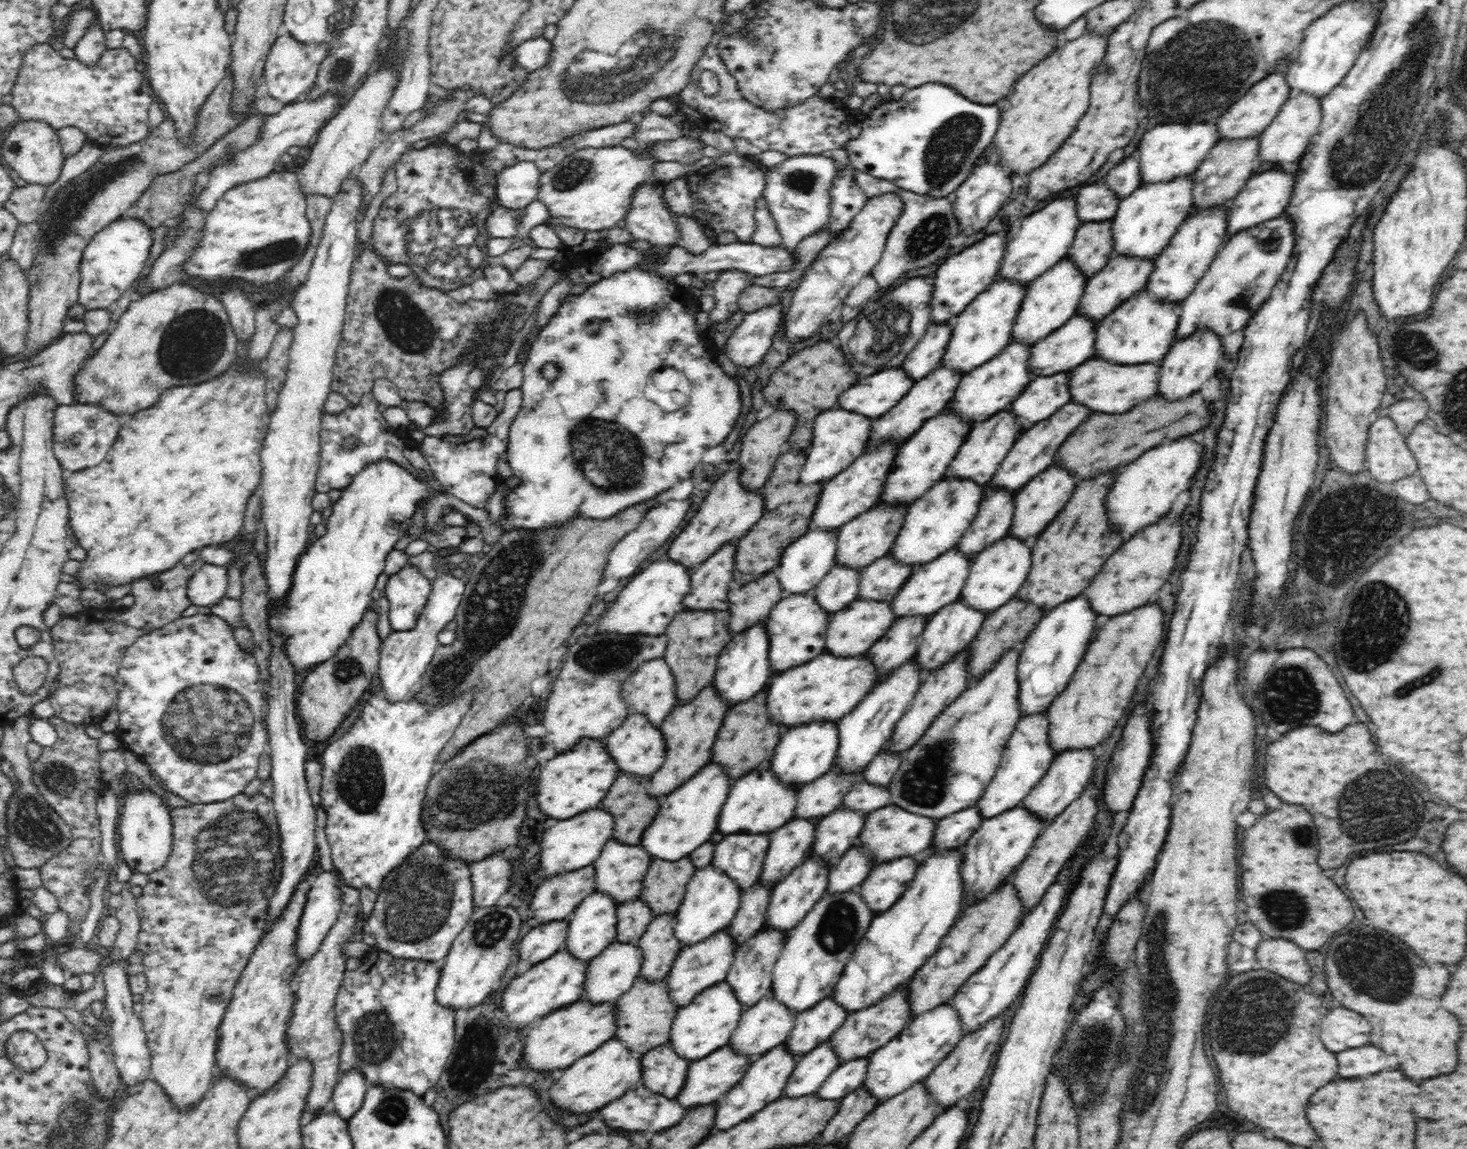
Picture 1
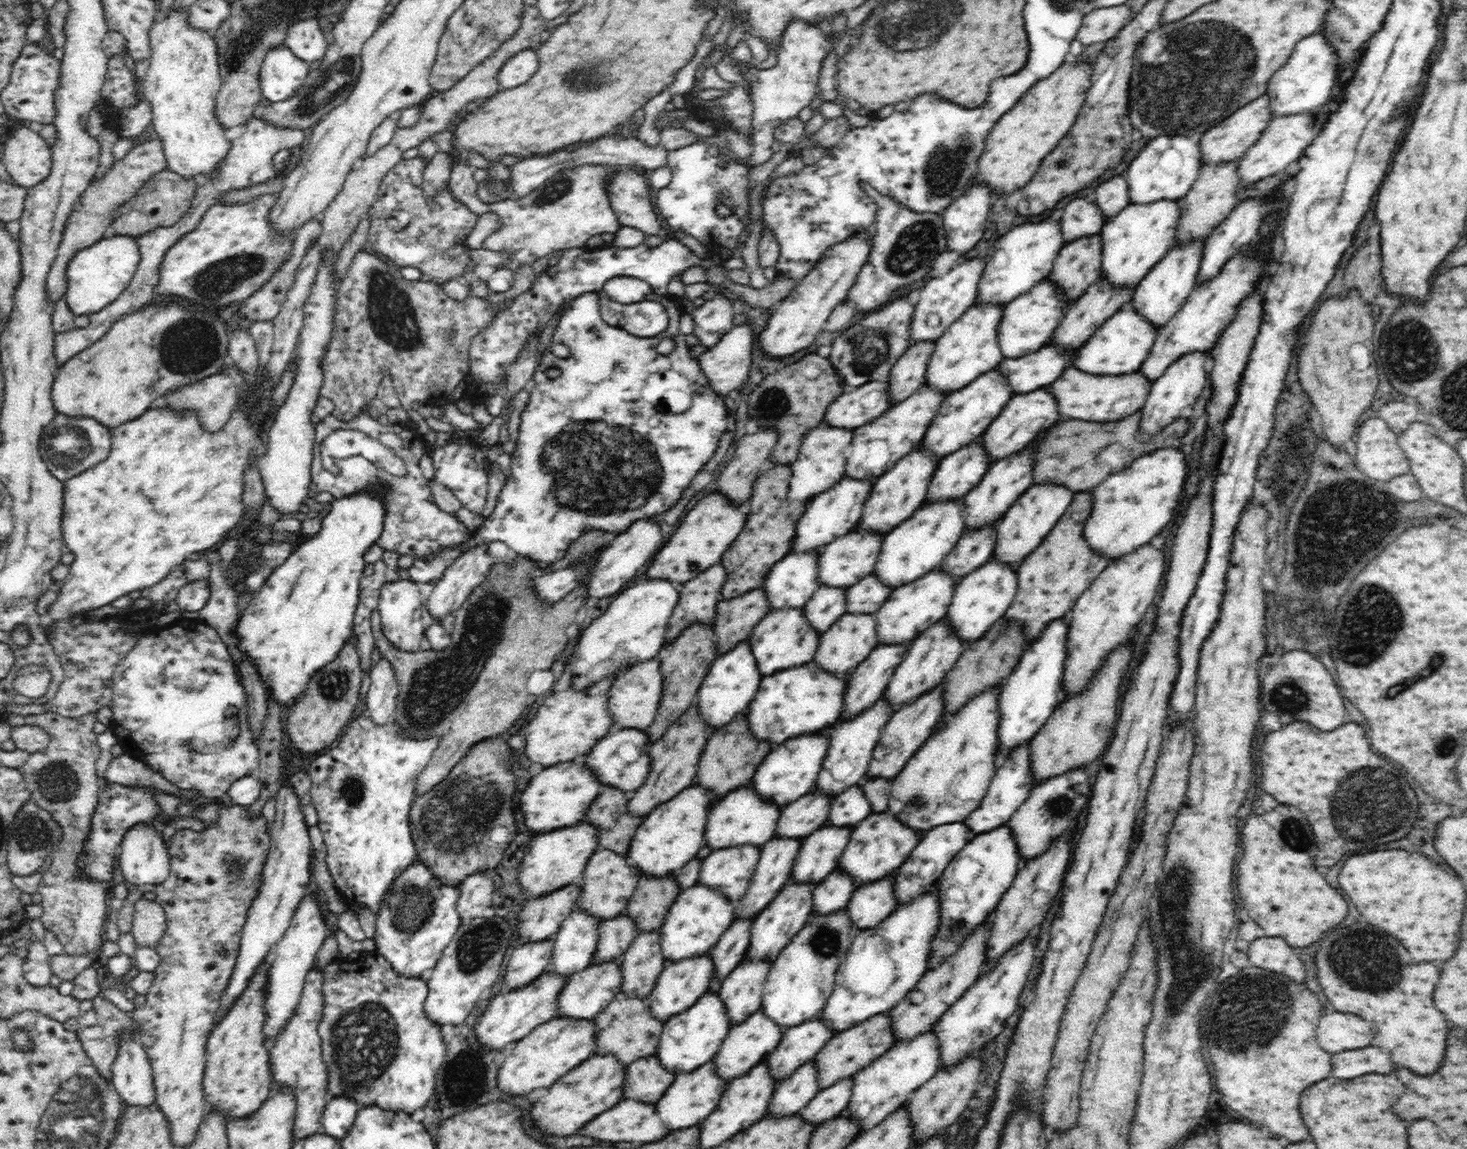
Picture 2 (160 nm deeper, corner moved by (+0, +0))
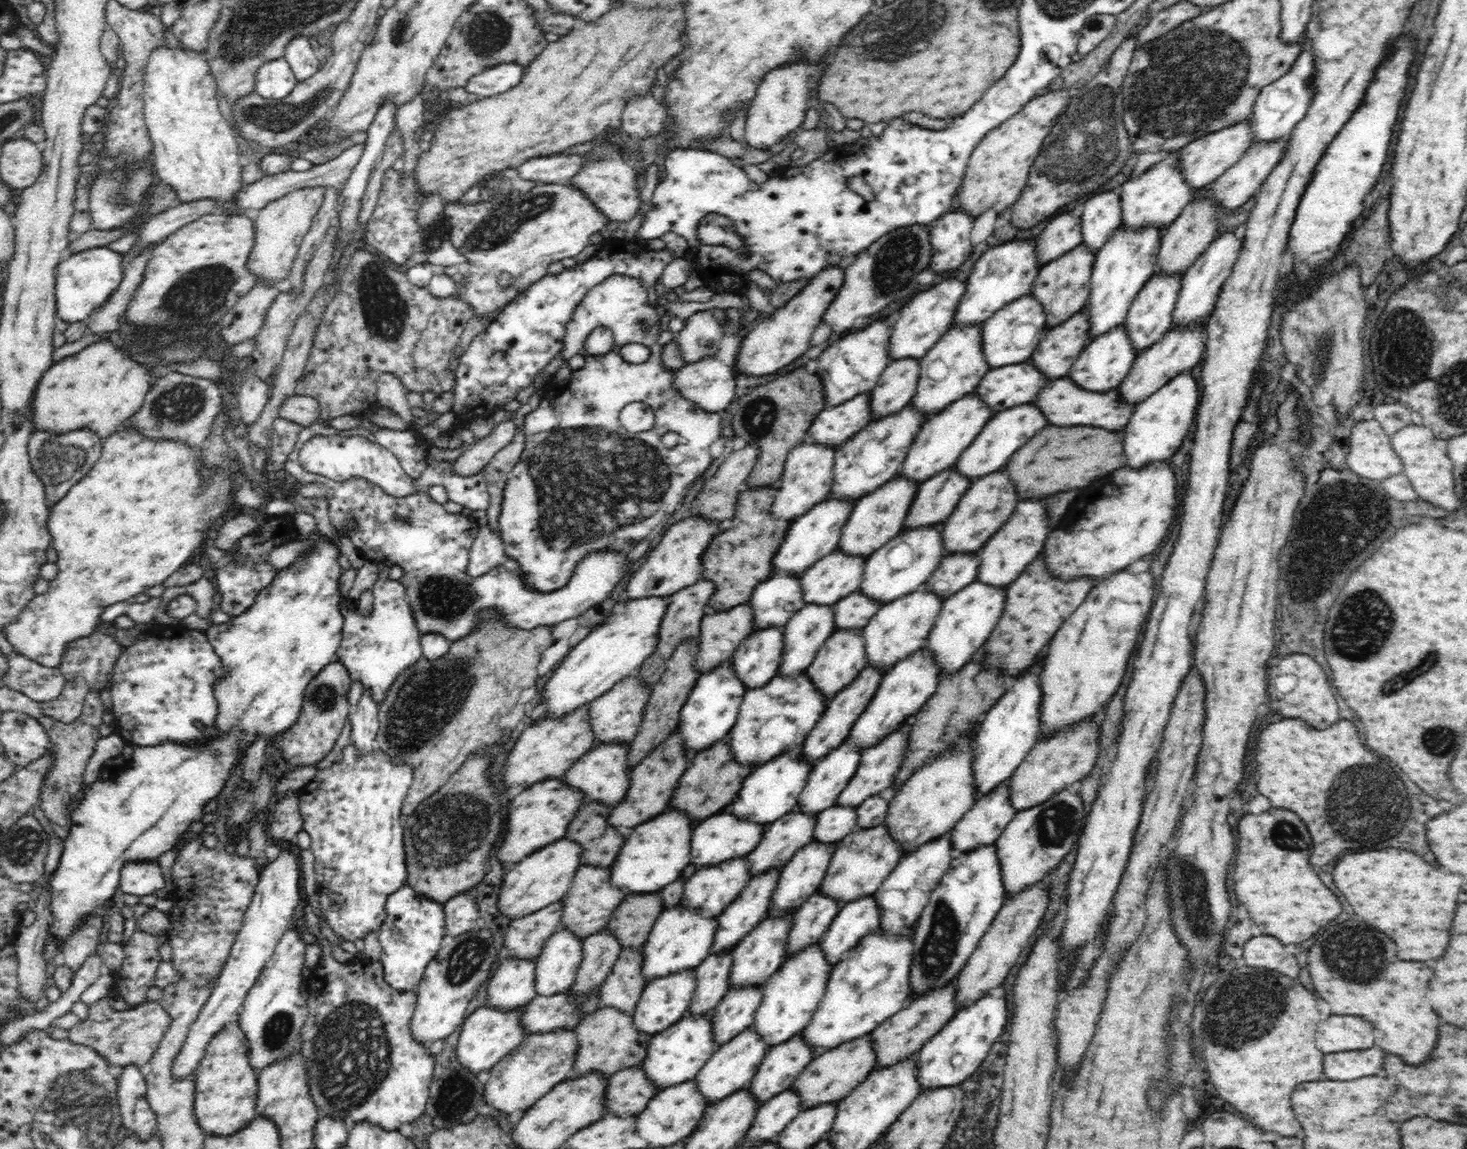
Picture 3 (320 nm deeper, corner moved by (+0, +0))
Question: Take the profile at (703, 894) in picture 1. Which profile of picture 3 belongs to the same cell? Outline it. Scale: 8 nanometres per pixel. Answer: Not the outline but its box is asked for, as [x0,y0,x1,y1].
[642,903,717,982]

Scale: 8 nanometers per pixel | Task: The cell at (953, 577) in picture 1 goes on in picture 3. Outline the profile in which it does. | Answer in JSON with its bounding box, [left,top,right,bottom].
[863,588,945,670]

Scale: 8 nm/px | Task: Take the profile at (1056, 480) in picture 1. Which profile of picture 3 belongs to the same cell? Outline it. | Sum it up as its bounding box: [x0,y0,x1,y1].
[977,500,1051,588]

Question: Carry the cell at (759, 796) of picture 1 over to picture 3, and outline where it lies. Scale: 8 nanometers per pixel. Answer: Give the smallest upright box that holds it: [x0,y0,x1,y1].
[690,808,768,869]

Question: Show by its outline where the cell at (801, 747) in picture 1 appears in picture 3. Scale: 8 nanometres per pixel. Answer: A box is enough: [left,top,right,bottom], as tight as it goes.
[728,751,812,826]

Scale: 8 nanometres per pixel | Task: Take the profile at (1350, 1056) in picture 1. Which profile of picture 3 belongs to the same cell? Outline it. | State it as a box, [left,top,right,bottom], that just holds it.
[1324,1048,1384,1080]

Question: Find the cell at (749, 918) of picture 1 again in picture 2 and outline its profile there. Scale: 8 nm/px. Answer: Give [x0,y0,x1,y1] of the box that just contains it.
[708,918,754,993]

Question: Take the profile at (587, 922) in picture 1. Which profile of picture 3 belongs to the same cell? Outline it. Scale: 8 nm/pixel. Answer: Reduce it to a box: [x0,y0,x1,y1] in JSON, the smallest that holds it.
[536,928,584,996]

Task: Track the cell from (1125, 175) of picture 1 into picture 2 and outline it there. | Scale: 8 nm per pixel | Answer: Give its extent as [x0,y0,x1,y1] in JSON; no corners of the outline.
[1092,173,1129,221]

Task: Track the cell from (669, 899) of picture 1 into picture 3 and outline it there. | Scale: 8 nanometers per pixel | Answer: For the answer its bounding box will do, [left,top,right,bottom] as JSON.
[604,891,663,949]

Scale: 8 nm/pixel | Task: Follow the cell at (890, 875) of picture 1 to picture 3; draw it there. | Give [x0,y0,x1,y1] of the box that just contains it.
[818,895,880,968]

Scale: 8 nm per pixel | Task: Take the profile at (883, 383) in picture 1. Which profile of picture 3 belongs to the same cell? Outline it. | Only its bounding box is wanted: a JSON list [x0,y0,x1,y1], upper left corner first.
[806,391,872,447]

